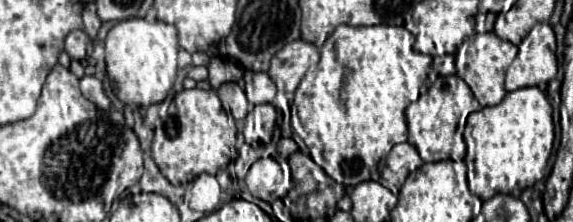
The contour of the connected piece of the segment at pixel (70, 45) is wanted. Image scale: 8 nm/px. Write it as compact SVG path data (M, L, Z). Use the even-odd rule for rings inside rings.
M73 30L67 40L65 40L65 52L75 58L75 60L83 60L87 54L87 44L91 42L91 38L87 36L87 32L83 30Z

